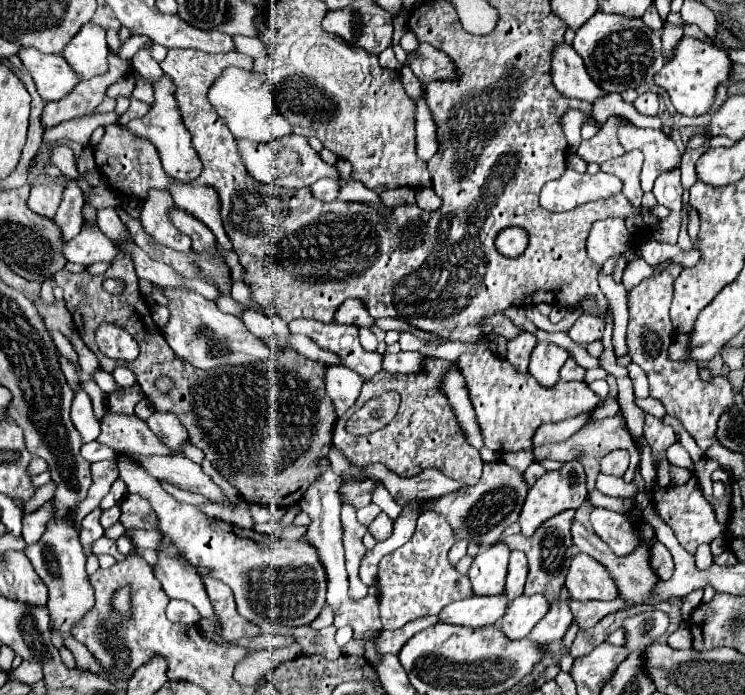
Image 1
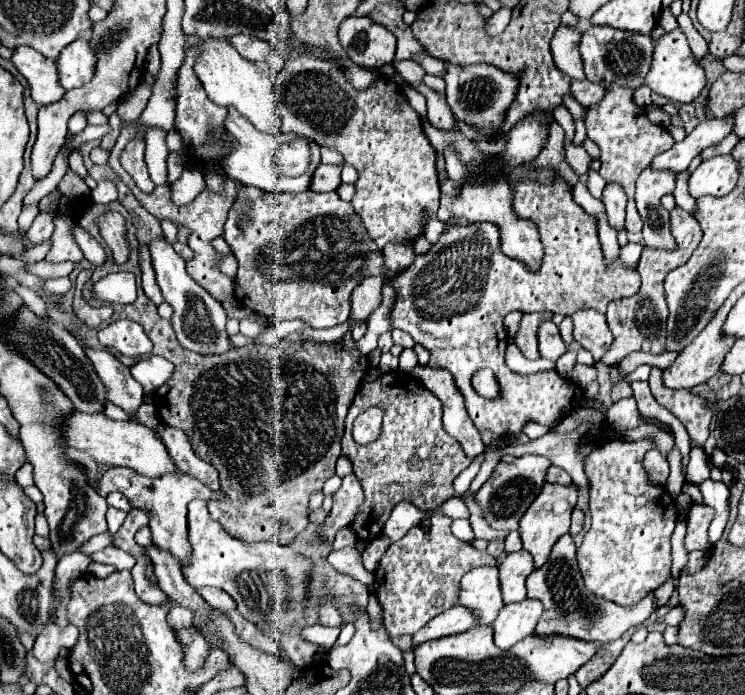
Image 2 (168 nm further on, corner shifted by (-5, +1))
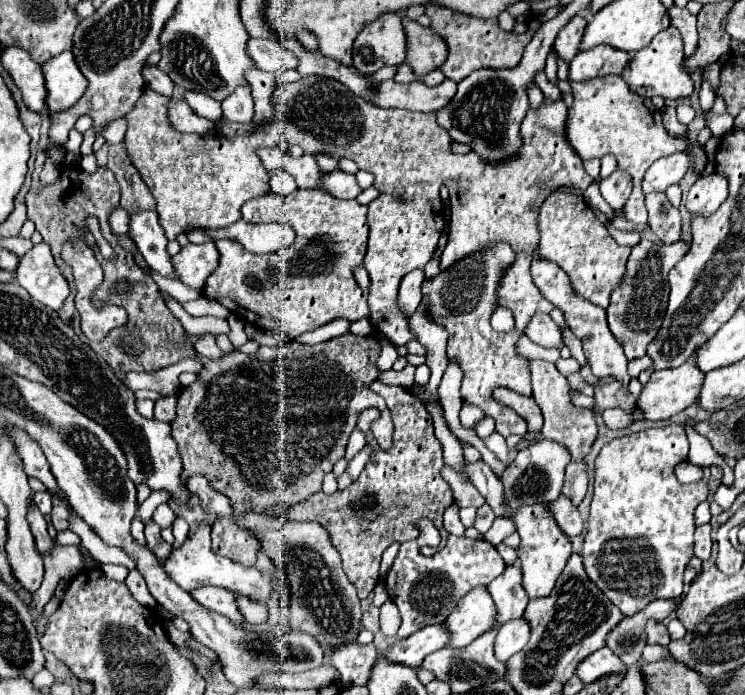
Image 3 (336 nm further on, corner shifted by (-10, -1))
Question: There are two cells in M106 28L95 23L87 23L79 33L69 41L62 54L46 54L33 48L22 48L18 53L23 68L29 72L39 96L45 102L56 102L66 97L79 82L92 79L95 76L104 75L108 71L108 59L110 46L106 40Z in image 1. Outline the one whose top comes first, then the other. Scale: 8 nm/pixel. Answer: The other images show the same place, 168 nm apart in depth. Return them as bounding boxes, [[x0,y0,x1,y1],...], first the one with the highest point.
[[62,23,110,82],[18,48,80,102]]

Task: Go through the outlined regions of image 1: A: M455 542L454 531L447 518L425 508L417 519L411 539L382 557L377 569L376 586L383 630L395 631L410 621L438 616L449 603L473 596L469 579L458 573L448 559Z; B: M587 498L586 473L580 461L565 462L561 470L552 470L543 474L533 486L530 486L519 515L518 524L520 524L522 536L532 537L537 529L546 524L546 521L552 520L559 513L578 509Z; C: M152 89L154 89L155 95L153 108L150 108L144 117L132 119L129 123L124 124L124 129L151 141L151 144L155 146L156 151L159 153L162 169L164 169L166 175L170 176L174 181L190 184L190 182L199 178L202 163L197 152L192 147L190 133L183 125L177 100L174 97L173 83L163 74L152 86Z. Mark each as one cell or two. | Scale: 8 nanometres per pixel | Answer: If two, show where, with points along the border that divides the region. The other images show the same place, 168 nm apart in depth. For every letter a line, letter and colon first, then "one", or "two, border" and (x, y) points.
A: one
B: one
C: one

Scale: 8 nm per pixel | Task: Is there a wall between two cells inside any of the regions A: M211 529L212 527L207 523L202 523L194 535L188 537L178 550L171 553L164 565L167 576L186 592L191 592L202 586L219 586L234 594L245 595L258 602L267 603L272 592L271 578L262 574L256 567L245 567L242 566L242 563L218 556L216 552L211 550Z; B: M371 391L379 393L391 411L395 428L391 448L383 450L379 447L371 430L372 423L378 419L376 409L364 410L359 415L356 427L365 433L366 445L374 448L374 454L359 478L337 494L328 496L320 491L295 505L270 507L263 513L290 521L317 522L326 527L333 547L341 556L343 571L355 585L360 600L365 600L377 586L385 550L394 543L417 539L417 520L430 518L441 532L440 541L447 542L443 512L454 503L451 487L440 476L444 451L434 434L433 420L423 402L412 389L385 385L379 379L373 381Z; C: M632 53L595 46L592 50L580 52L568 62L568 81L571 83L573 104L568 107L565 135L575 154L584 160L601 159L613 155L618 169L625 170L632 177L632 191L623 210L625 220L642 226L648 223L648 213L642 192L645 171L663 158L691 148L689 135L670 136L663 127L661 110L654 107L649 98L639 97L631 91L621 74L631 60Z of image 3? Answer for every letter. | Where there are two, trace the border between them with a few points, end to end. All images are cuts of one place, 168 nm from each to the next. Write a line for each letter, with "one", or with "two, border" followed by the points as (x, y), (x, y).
A: one
B: one
C: two, border (620, 75), (603, 75), (571, 83)

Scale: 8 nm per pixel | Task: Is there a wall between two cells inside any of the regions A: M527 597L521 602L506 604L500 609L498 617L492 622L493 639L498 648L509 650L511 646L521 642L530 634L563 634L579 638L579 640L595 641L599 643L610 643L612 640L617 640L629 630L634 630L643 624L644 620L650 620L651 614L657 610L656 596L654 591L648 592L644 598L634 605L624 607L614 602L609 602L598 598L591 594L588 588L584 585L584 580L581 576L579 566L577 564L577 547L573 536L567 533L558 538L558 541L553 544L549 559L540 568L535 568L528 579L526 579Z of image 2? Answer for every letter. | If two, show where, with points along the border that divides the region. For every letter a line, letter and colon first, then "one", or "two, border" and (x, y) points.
A: two, border (526, 597), (538, 599), (542, 605), (542, 612), (535, 625), (535, 632)

